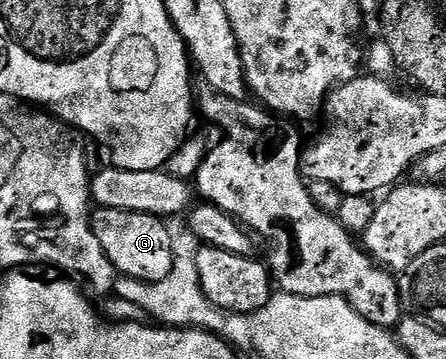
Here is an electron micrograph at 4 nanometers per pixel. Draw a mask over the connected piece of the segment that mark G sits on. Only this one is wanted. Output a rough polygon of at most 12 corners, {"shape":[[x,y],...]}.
{"shape":[[108,207],[93,233],[116,272],[156,283],[177,258],[158,215]]}

